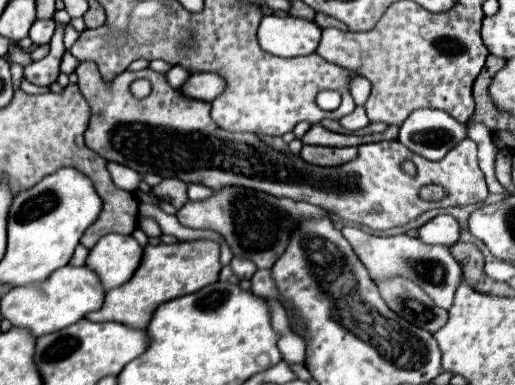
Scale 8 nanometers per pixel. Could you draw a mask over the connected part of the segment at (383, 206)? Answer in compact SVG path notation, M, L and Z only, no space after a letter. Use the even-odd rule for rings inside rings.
M91 60L79 62L75 74L79 78L77 84L79 84L81 92L89 100L89 106L91 106L91 120L89 120L89 128L85 132L87 146L91 150L99 152L99 156L103 156L105 160L123 164L123 166L139 172L139 174L151 172L151 174L159 174L161 178L179 178L187 184L197 182L197 184L205 184L213 190L221 188L225 184L239 184L239 186L245 186L245 188L255 188L255 190L267 192L271 196L303 200L303 202L321 206L325 210L331 210L329 214L335 214L335 216L339 216L347 222L353 222L353 224L363 224L371 230L389 230L389 228L395 228L395 226L403 226L403 224L415 220L417 216L421 216L423 212L433 210L433 208L467 206L467 204L483 202L489 194L485 176L483 176L483 172L477 164L477 144L471 138L461 140L439 162L433 162L433 160L427 160L419 154L413 154L413 152L407 150L407 146L403 146L403 144L399 144L399 140L395 140L395 142L363 144L363 146L359 146L359 156L355 160L345 162L341 166L323 168L323 166L307 164L301 156L283 154L283 152L267 146L257 134L231 134L231 132L221 130L219 126L215 126L215 122L209 116L211 102L195 100L195 98L181 94L177 88L171 88L165 74L153 72L151 68L145 68L145 70L139 70L139 72L123 72L109 86L105 86L105 82L99 76L97 65ZM135 78L147 78L151 82L151 94L147 98L135 98L131 94L131 82ZM403 160L415 162L415 166L417 166L415 178L403 174L403 170L401 170ZM425 184L443 186L447 196L439 202L421 200L417 194L419 194L419 188L425 186Z

